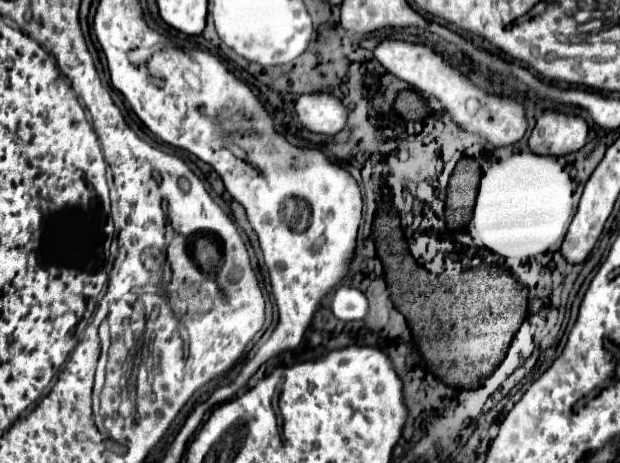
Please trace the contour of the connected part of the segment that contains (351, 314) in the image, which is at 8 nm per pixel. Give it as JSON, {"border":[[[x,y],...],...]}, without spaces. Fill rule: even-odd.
{"border":[[[340,286],[332,298],[332,312],[338,320],[362,320],[368,312],[368,298],[362,290]]]}

